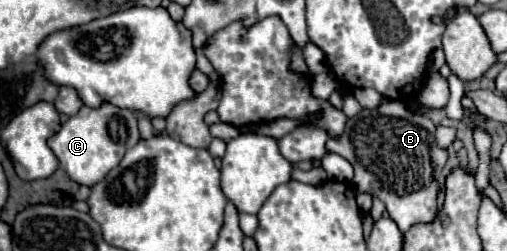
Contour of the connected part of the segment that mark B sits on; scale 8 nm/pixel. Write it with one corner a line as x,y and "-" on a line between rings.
384,100
378,108
350,118
342,140
328,140
326,152
336,152
354,166
354,190
380,198
400,232
406,234
414,224
434,222
438,214
436,198
448,152
436,146
434,130
436,126
424,114
414,114
400,100

